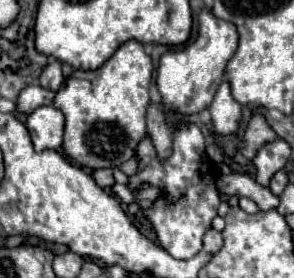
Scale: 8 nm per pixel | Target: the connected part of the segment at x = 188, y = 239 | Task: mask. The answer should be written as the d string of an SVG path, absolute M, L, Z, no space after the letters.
M182 125L176 131L176 135L174 135L174 153L166 161L158 161L150 137L140 141L136 155L140 159L142 171L138 175L130 177L130 185L128 187L132 189L132 187L140 185L140 183L150 183L150 185L158 185L158 187L164 189L164 195L154 201L154 207L144 211L148 221L154 225L154 231L158 235L160 245L176 259L190 259L190 257L194 257L198 253L198 249L202 249L202 237L204 237L206 229L210 229L210 223L216 217L216 209L220 205L218 191L216 191L216 185L214 185L216 183L216 169L210 165L210 161L204 159L204 137L202 137L200 129L196 125Z

